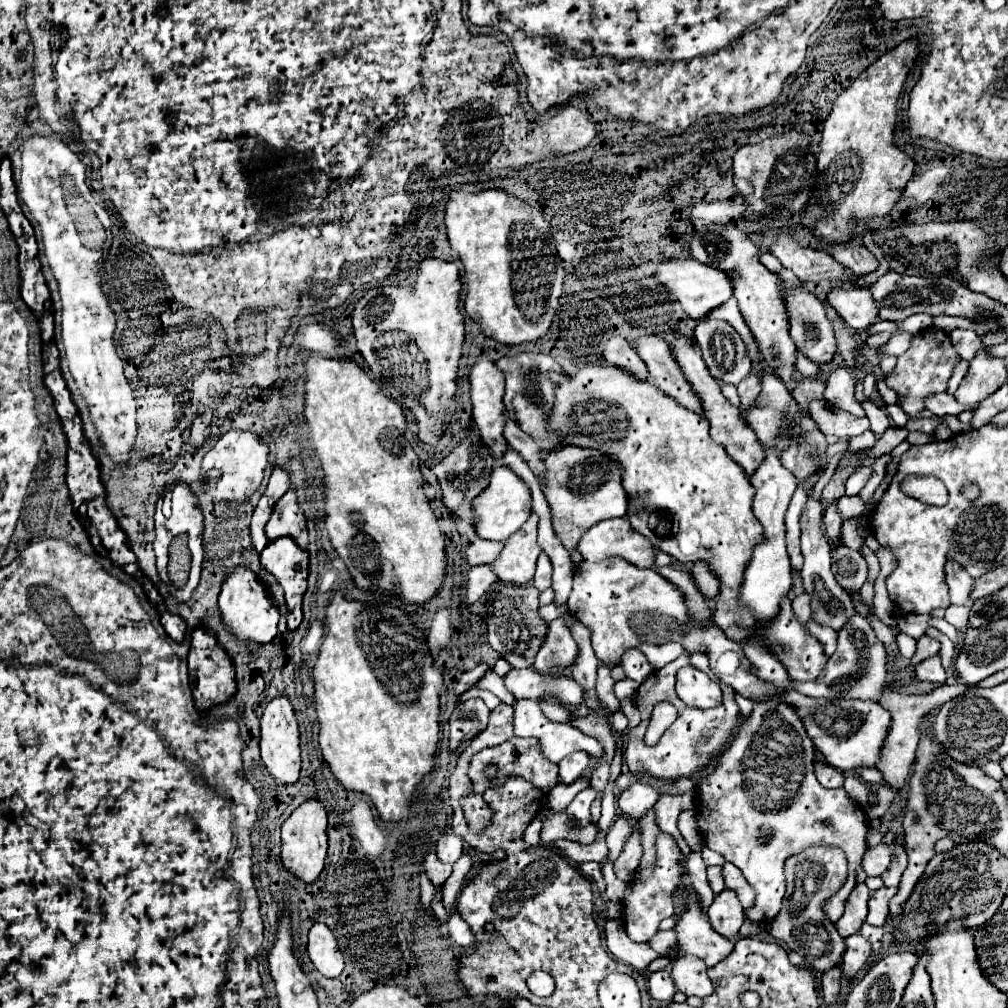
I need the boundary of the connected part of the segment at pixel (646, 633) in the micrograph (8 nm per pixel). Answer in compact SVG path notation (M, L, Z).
M608 557L606 561L600 561L600 563L582 561L580 567L574 573L574 587L572 587L572 593L570 593L570 599L568 599L568 609L578 621L582 621L590 629L592 647L596 651L596 657L608 667L620 663L622 653L630 647L640 649L654 669L664 667L666 663L676 659L684 649L686 651L704 651L710 659L712 673L722 683L728 683L742 697L748 697L748 699L774 697L774 687L770 683L764 683L764 681L754 677L754 673L750 669L750 663L744 657L744 651L742 651L740 643L730 641L712 621L706 623L704 627L692 625L692 621L688 619L688 611L686 611L686 605L684 605L682 591L678 591L670 581L666 581L654 569L638 569L636 565L630 565L628 561L622 561L620 557Z

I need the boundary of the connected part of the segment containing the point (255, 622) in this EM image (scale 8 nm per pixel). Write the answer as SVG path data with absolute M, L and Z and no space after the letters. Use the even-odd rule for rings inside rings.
M236 567L224 581L218 607L222 615L224 627L238 639L238 641L254 641L254 643L270 643L276 637L276 625L278 625L278 609L274 599L266 593L264 585L258 581L258 577L244 567Z

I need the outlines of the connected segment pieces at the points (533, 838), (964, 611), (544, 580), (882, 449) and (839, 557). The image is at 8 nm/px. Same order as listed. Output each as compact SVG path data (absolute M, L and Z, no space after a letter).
M538 813L532 823L528 825L528 829L524 831L524 843L526 845L536 845L540 843L540 829L542 829L542 813Z
M950 605L946 609L946 615L944 619L954 625L956 629L966 629L968 627L968 611L970 607L964 607L964 605Z
M540 553L538 557L538 563L536 563L536 573L534 573L534 587L538 591L544 591L550 587L552 583L552 565L550 565L550 559L546 553Z
M890 427L890 429L886 429L886 433L876 441L876 445L874 445L874 449L870 451L870 455L874 455L874 457L880 457L880 455L884 455L884 453L890 453L898 443L902 443L904 439L906 439L906 435L908 435L908 429L898 429L898 427Z
M836 547L832 551L832 573L848 593L858 593L868 577L868 565L860 551Z

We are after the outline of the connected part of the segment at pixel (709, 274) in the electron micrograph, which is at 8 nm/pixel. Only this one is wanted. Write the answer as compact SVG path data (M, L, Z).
M668 259L656 265L656 271L652 275L660 285L666 287L666 291L680 301L680 305L684 305L684 311L692 317L692 319L700 319L704 317L710 309L714 309L716 305L724 303L726 299L732 297L732 281L726 273L722 273L720 269L708 267L698 263L696 259Z

